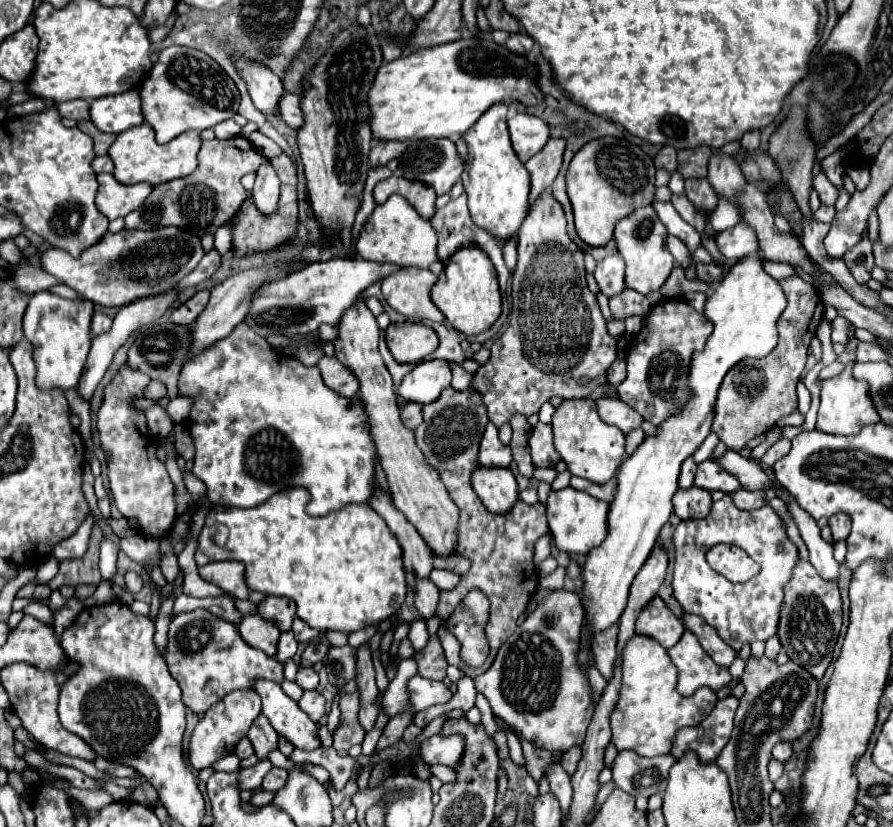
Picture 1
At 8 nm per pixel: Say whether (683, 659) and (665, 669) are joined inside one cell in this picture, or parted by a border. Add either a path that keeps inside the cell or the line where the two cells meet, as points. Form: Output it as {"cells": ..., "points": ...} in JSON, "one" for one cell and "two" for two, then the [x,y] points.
{"cells":"two","points":[[668,651],[667,654],[671,662],[677,667],[678,682],[676,689],[679,694],[691,696],[701,686],[708,686],[716,693]]}

